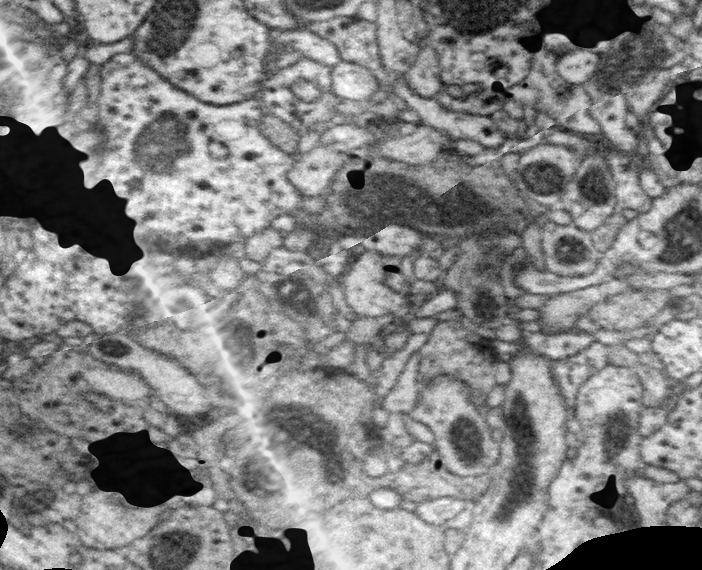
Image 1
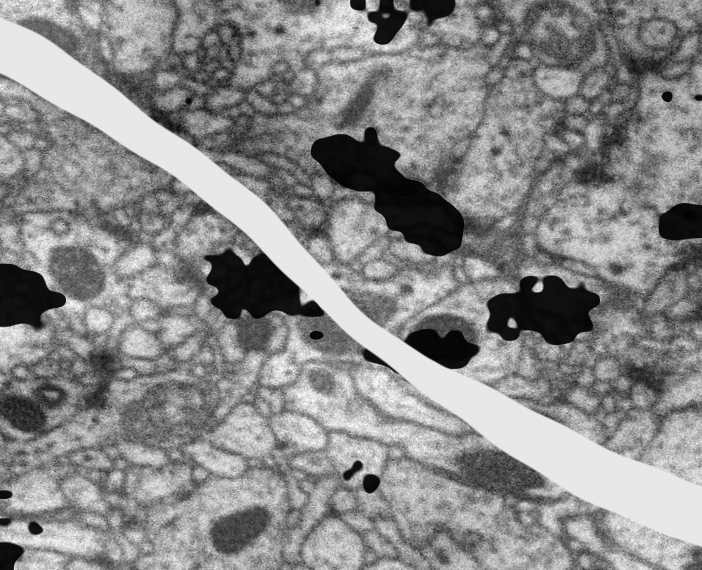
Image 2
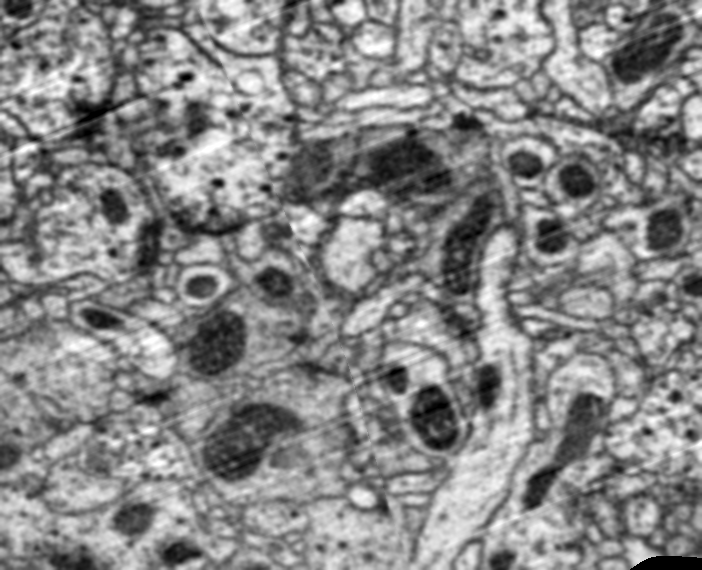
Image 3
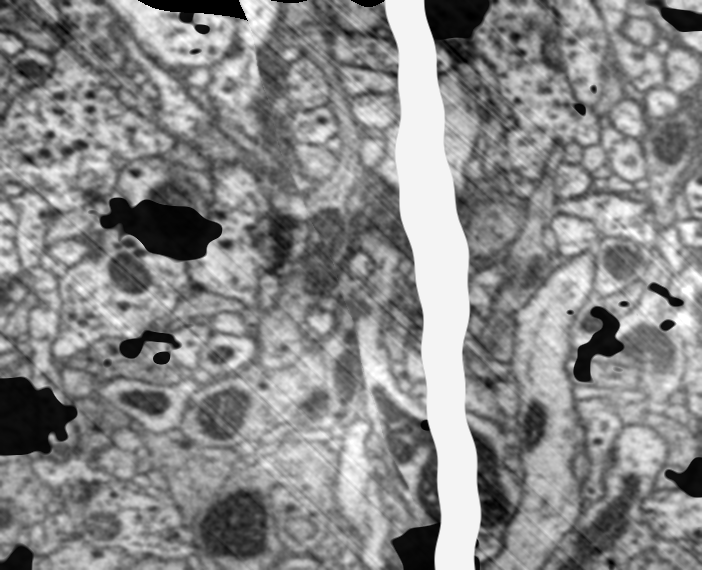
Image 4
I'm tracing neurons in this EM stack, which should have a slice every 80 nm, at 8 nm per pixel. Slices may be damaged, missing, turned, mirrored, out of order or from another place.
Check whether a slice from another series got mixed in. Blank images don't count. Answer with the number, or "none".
2

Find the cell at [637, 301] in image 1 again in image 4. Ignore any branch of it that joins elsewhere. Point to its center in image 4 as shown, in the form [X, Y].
[606, 374]

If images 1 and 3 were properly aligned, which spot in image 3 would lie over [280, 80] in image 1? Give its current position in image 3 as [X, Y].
[304, 36]

